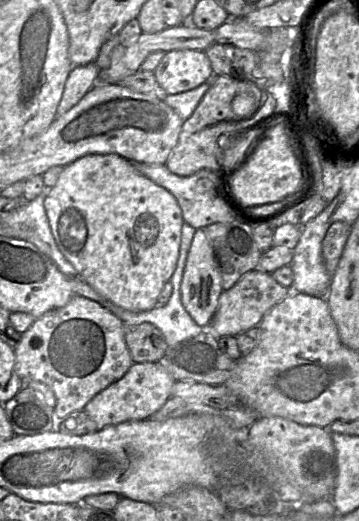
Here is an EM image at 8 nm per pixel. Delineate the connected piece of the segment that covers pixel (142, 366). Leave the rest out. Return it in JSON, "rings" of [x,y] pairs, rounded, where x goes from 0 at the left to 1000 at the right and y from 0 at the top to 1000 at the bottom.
{"rings":[[[373,695],[348,720],[267,756],[234,789],[267,812],[270,823],[365,806],[401,806],[435,793],[476,762],[487,727],[440,695]]]}

